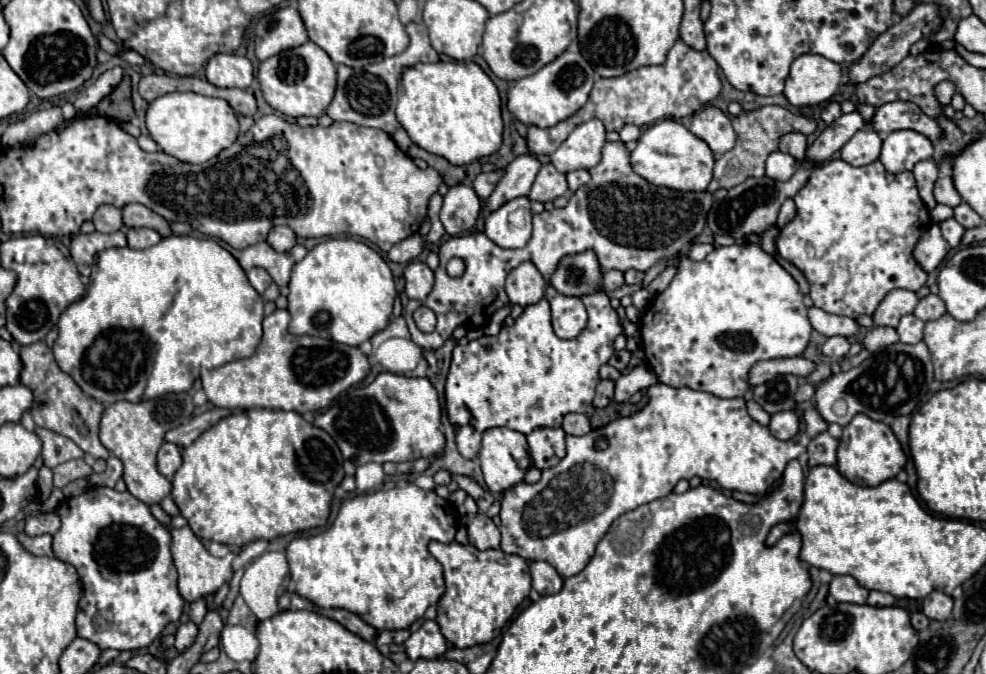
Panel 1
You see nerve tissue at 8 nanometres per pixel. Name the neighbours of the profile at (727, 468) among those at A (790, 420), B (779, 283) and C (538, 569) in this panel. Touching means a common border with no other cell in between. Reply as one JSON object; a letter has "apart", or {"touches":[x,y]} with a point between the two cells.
{"A":{"touches":[779,438]},"B":{"touches":[699,390]},"C":{"touches":[550,564]}}

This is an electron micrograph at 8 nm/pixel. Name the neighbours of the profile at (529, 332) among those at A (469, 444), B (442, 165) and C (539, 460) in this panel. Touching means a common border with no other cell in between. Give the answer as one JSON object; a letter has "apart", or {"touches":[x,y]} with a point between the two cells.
{"A":{"touches":[473,427]},"B":"apart","C":{"touches":[543,426]}}

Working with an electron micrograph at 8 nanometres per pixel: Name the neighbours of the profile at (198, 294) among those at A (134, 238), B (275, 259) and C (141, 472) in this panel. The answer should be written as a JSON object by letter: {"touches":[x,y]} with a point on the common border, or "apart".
{"A":{"touches":[144,248]},"B":{"touches":[241,266]},"C":{"touches":[148,398]}}

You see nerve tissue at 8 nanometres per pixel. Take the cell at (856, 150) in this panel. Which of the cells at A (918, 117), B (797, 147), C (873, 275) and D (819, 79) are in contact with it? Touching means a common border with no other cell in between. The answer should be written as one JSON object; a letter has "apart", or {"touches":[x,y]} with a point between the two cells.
{"A":{"touches":[875,130]},"B":"apart","C":{"touches":[853,164]},"D":"apart"}

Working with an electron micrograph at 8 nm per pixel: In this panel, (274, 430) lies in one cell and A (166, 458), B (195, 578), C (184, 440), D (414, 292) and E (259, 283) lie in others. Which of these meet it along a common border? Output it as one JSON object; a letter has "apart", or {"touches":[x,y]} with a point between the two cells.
{"A":{"touches":[180,465]},"B":{"touches":[195,534]},"C":{"touches":[206,430]},"D":"apart","E":"apart"}

